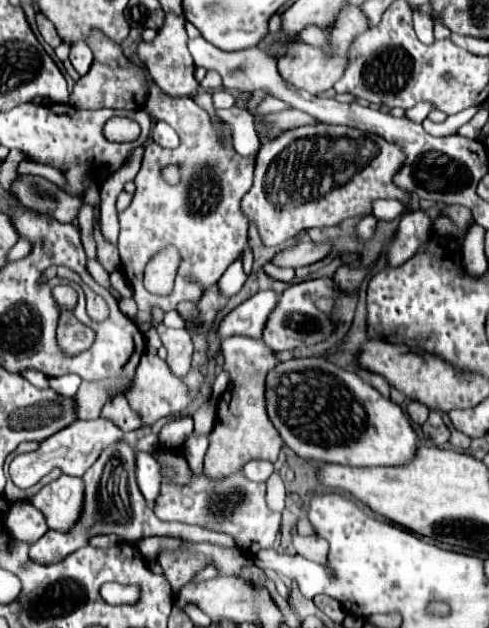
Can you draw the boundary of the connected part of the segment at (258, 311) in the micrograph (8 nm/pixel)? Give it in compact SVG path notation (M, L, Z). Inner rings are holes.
M238 305L220 323L220 337L224 339L230 335L244 335L262 339L264 321L268 319L268 313L272 313L272 309L276 309L276 305Z

